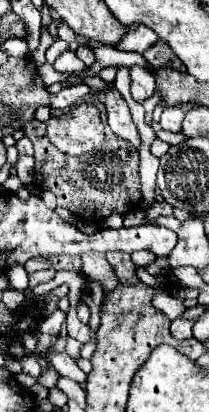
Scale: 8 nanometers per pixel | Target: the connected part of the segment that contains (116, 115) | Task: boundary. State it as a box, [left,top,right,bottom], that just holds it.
[91,84,139,148]

